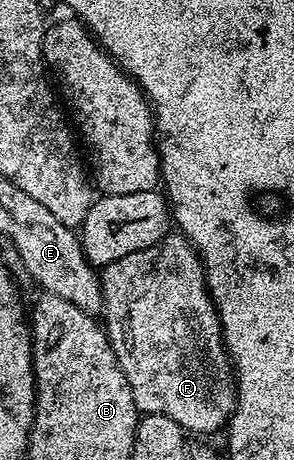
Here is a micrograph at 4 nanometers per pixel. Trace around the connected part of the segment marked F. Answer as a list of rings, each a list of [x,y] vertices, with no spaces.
[[[181,234],[168,235],[160,242],[156,242],[156,246],[136,250],[136,254],[128,254],[116,262],[105,265],[101,269],[100,279],[102,282],[102,311],[100,316],[104,321],[106,336],[110,339],[110,345],[116,354],[120,370],[124,370],[124,378],[128,378],[128,386],[132,390],[132,398],[136,402],[139,413],[147,416],[163,415],[172,418],[172,422],[176,422],[190,434],[218,431],[221,433],[227,427],[229,418],[236,407],[236,400],[232,395],[232,365],[226,351],[226,341],[222,338],[222,323],[218,317],[218,311],[210,296],[210,291],[206,289],[206,268],[202,265],[202,258],[193,244]]]

